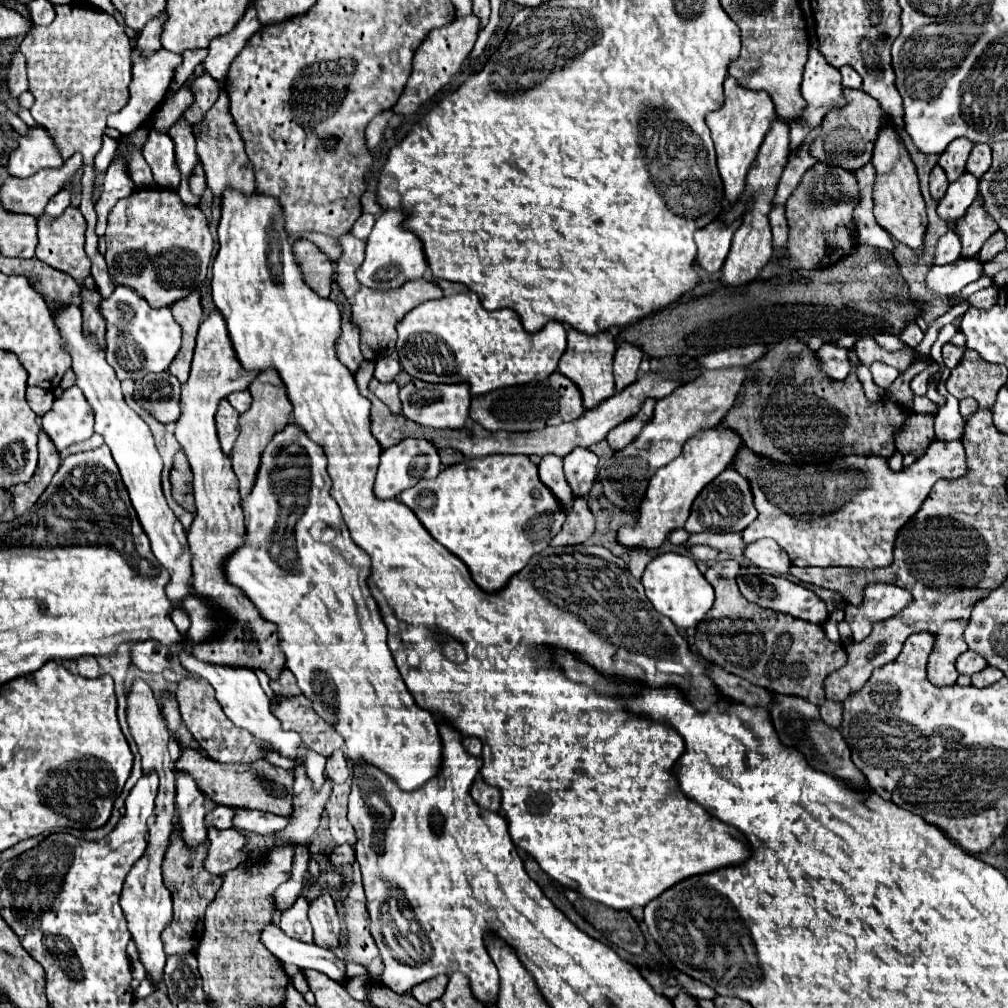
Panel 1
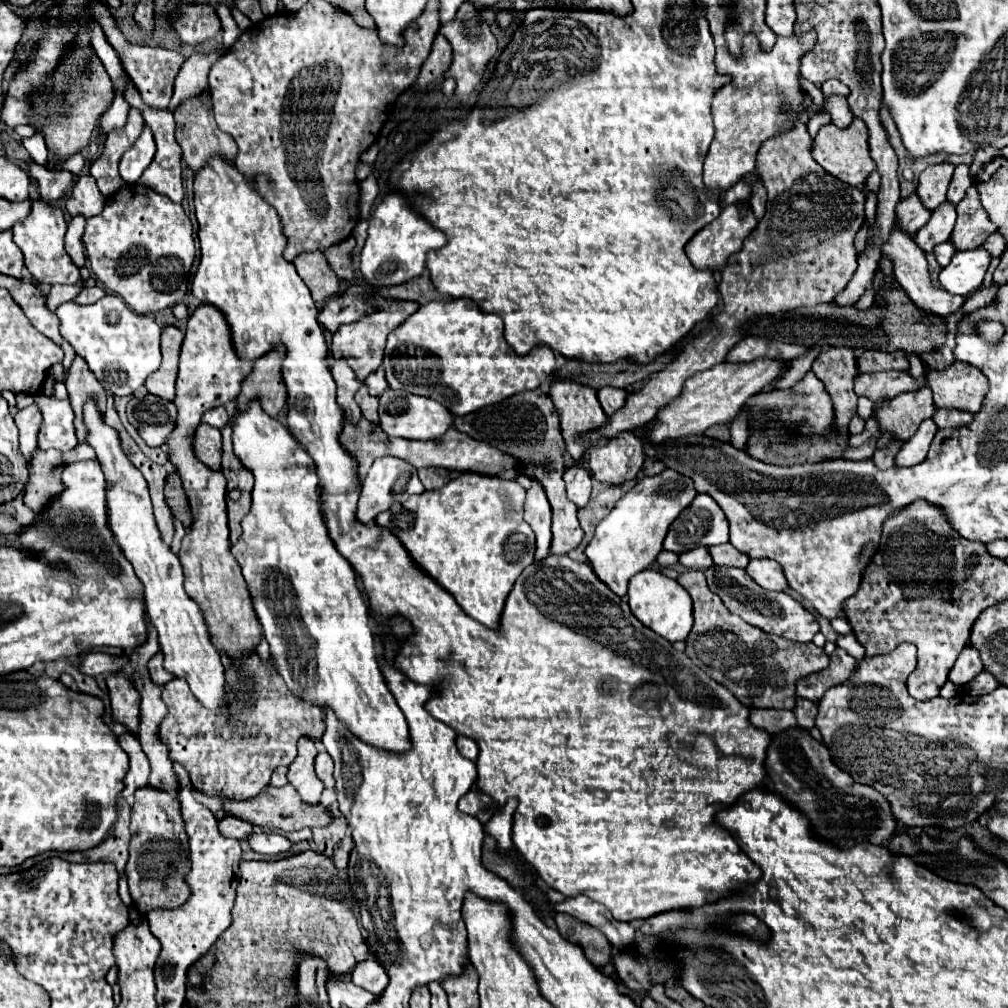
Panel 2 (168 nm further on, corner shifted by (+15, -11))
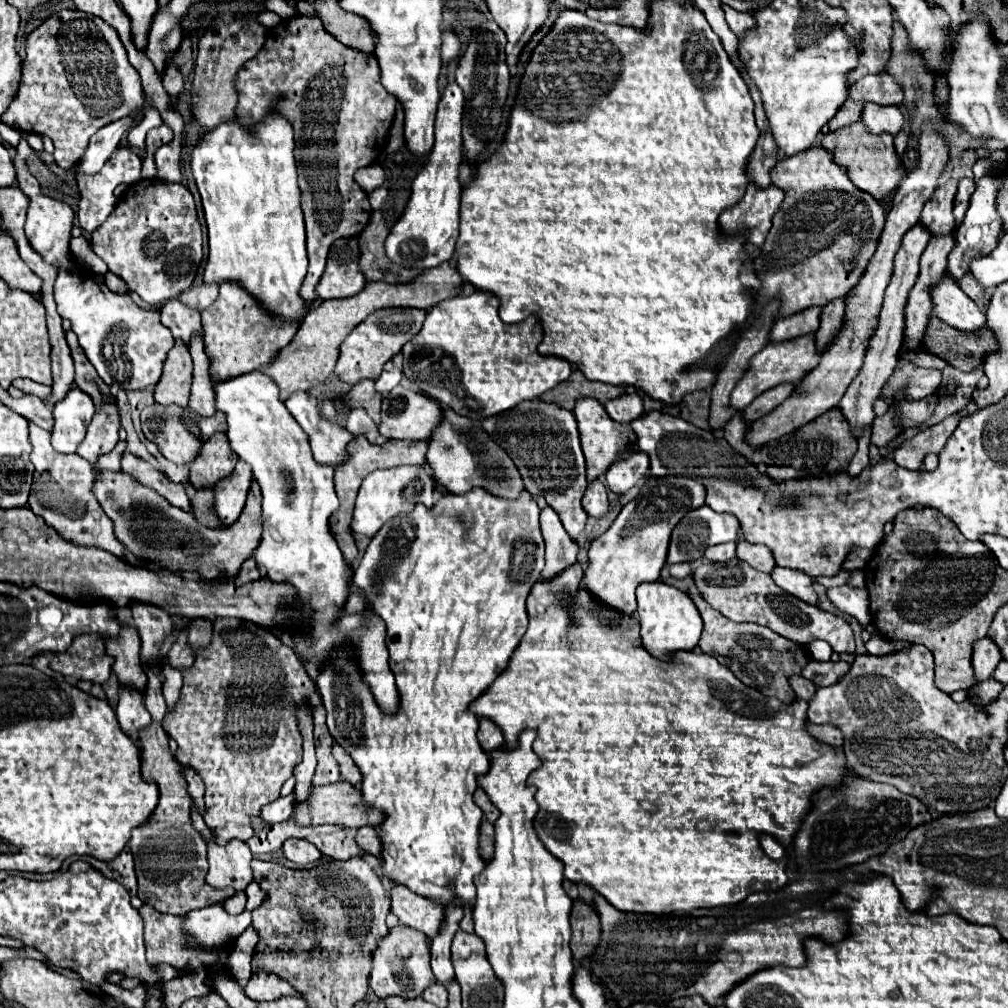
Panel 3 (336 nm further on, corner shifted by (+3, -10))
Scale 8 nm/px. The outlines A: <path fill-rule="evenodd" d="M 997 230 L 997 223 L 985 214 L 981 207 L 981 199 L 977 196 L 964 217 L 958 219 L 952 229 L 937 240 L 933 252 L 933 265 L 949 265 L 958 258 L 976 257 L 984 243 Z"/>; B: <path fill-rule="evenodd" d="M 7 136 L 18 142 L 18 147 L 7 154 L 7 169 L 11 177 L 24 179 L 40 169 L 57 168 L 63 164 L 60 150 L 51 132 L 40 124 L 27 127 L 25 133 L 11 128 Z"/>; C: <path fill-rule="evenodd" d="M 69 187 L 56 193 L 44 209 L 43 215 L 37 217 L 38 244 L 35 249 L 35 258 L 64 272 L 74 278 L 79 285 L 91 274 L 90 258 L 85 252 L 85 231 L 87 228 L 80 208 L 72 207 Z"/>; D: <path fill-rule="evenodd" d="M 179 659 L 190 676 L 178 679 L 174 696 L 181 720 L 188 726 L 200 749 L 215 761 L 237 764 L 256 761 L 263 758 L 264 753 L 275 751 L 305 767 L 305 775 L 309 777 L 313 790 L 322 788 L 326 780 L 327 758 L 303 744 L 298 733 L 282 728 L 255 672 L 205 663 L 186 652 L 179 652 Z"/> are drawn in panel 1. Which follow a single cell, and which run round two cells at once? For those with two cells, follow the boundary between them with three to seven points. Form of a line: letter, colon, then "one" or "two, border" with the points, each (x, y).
A: two, border (952, 228), (959, 238), (960, 257)
B: one
C: two, border (70, 206), (58, 216), (43, 214)
D: two, border (189, 676), (203, 678), (211, 686), (224, 714), (234, 724), (242, 727), (273, 750)

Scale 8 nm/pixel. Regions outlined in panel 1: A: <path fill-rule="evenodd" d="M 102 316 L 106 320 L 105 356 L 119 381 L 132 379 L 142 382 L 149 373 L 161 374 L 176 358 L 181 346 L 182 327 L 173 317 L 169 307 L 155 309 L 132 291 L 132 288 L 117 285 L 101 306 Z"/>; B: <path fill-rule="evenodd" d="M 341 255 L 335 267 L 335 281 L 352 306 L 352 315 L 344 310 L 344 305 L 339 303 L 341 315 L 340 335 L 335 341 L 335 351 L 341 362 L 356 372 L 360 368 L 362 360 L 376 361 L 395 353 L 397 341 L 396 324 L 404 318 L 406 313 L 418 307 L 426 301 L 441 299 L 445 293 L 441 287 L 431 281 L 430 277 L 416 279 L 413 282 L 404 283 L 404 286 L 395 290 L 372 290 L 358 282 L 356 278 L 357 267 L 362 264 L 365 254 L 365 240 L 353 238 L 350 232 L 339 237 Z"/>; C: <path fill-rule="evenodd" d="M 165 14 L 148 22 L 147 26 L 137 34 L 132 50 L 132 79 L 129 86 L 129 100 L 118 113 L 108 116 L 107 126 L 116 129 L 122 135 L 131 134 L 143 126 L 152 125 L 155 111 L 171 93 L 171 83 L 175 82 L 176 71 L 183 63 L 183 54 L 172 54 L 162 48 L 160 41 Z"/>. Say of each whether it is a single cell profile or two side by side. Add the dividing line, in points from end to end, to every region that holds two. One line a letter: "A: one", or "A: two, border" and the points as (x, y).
A: one
B: two, border (351, 315), (358, 328), (358, 345), (364, 358)
C: two, border (163, 48), (147, 57), (133, 49)

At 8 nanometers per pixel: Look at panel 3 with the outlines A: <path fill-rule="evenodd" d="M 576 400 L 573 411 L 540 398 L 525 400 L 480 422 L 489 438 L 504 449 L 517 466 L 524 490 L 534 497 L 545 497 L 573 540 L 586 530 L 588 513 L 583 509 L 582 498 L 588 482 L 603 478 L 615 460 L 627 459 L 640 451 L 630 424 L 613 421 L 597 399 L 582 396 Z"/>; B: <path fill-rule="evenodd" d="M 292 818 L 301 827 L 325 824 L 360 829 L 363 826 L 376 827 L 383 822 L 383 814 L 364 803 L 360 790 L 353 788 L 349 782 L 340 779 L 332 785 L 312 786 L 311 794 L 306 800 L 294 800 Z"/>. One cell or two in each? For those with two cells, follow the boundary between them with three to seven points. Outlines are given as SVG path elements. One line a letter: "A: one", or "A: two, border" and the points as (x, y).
A: two, border (572, 411), (577, 424), (579, 442), (585, 462), (585, 476), (588, 481)
B: one

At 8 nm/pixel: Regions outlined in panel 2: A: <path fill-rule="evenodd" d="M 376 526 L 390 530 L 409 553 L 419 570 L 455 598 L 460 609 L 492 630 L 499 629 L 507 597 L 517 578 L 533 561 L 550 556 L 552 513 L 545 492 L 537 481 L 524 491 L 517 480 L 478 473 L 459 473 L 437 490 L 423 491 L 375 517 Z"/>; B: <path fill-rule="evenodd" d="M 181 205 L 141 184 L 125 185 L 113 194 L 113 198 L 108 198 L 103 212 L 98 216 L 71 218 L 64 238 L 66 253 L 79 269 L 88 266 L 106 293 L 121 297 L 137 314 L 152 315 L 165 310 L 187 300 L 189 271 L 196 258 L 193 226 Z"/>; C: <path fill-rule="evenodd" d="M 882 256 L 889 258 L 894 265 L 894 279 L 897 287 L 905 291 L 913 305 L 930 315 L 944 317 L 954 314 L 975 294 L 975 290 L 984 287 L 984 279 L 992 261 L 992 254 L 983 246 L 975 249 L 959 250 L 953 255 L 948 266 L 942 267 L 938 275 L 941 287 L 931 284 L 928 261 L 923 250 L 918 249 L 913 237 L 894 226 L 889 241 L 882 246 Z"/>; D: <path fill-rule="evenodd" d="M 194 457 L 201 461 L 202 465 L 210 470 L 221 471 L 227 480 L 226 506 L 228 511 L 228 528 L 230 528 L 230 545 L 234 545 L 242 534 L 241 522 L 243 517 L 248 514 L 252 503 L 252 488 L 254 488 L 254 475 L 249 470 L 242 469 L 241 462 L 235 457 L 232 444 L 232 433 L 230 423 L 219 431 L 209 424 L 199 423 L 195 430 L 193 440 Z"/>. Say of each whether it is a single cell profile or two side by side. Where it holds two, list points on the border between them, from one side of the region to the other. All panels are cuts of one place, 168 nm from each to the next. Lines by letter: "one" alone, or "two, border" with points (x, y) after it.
A: two, border (525, 492), (523, 518), (532, 530), (535, 538), (534, 560)
B: two, border (86, 219), (81, 240), (87, 265)
C: two, border (941, 287), (950, 293), (958, 295), (964, 295), (969, 291), (974, 292)
D: two, border (221, 431), (222, 451), (221, 470)

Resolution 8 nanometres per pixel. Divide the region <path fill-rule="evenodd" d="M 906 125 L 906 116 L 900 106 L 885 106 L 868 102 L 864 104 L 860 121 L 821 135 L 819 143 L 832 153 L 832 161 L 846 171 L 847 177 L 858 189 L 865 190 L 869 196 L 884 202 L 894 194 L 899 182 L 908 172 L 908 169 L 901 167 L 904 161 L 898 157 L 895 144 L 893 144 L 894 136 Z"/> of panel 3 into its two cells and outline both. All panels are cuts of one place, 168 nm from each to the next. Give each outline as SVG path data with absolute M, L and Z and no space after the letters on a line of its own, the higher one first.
M875 102L864 104L860 123L873 134L890 133L895 136L906 127L906 116L900 106L885 106Z
M856 121L835 131L830 131L826 135L821 135L819 143L832 153L832 161L846 171L847 177L858 189L865 190L869 196L884 202L894 194L899 182L908 172L908 169L905 170L901 167L901 163L904 161L895 152L893 138L894 136L890 133L873 134L863 123Z

